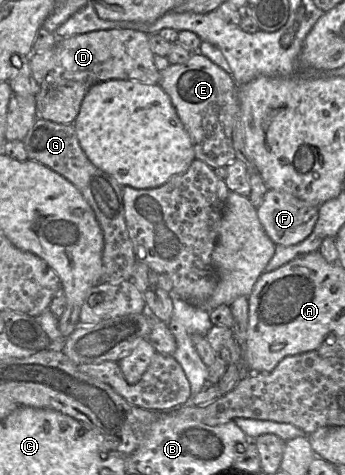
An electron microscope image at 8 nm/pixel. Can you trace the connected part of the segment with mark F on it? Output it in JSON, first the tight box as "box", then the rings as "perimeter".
{"box":[258,189,320,246],"perimeter":[[[269,189],[258,207],[258,218],[275,244],[290,246],[307,238],[314,229],[320,205],[287,192]]]}

